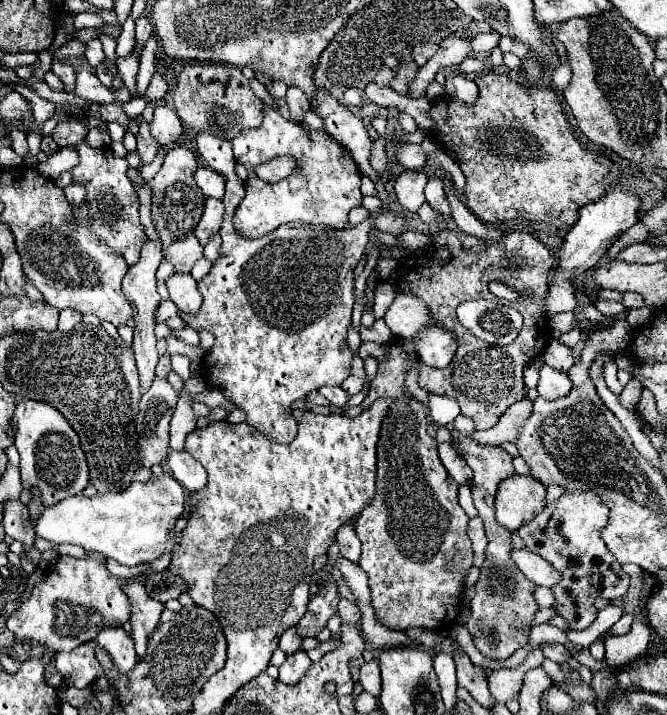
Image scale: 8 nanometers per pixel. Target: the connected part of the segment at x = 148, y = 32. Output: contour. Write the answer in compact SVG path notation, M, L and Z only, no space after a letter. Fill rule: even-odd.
M140 16L136 20L136 40L140 44L146 44L146 40L152 36L152 24L150 24L150 18L148 16Z

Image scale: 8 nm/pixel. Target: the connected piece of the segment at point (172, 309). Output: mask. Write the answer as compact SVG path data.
M160 300L158 314L156 314L156 324L162 324L162 322L166 322L168 318L172 318L176 314L178 314L178 308L174 306L172 300Z

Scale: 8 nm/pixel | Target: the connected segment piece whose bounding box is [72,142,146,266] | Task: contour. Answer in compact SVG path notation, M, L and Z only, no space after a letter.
M86 142L78 144L80 164L72 168L72 182L80 182L86 186L86 200L90 206L90 230L100 236L104 244L108 244L112 250L120 252L128 266L134 266L140 258L140 248L146 242L144 228L138 220L138 194L134 190L134 184L126 176L128 162L126 158L114 156L108 148L92 148Z

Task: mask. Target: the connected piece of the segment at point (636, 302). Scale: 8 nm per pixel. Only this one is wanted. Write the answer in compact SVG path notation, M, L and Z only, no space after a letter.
M624 292L622 294L622 304L630 310L630 308L642 308L644 306L644 298L638 292Z

